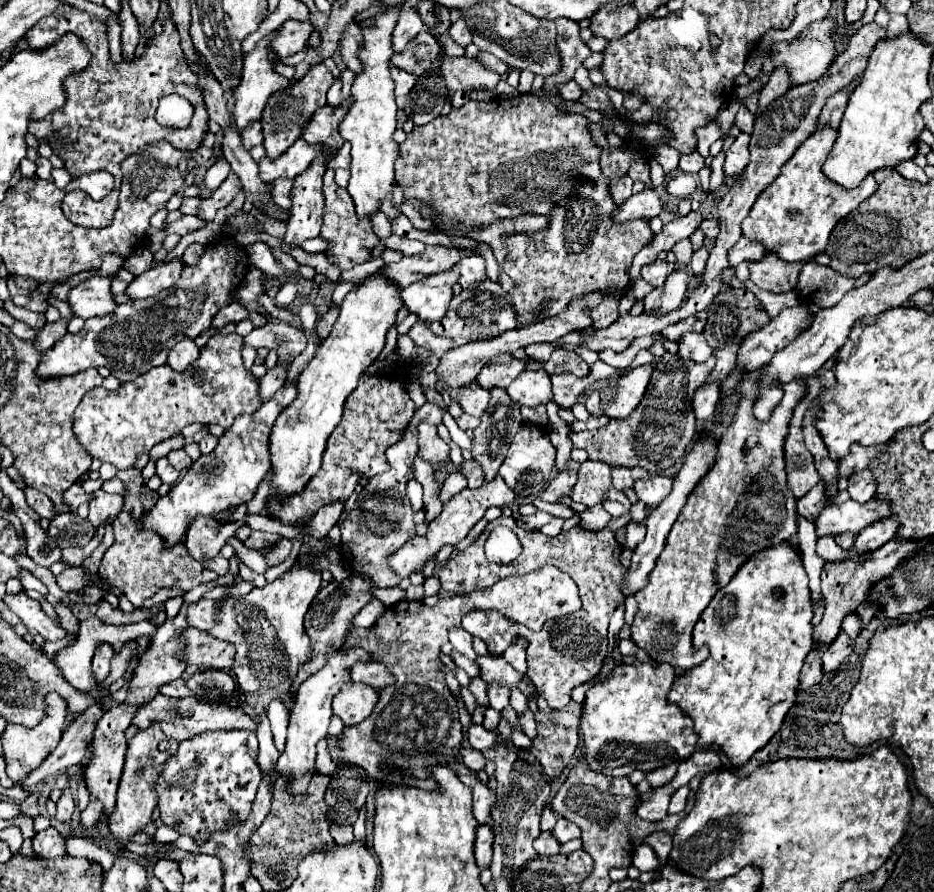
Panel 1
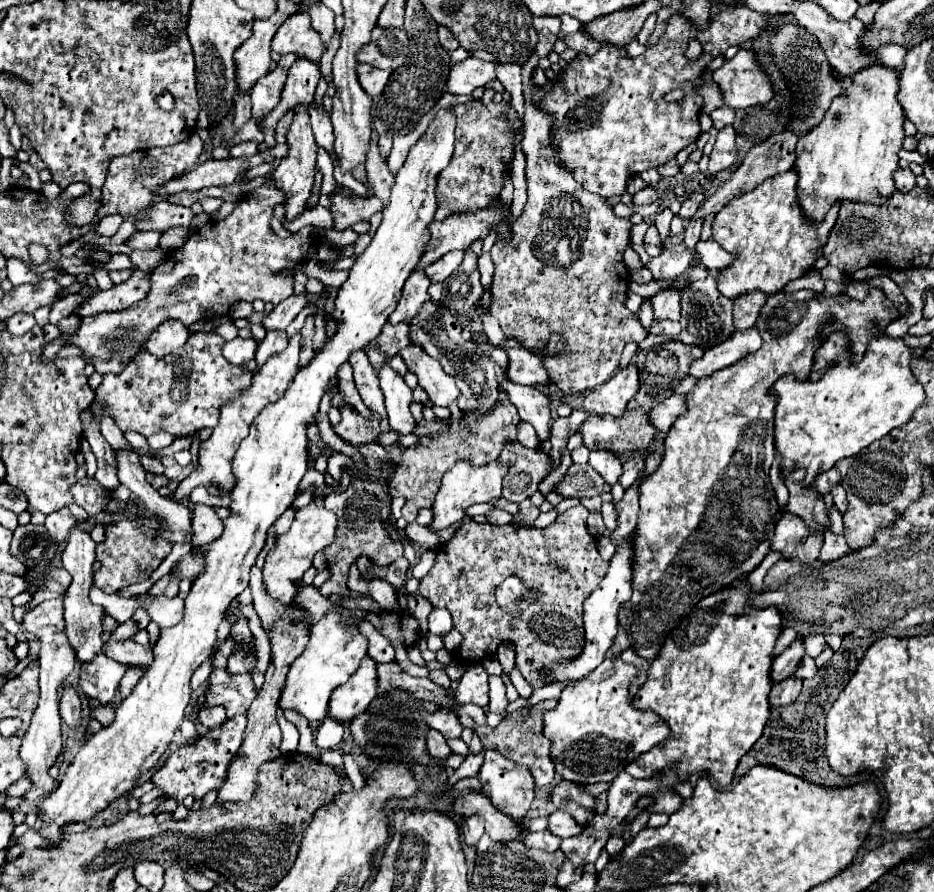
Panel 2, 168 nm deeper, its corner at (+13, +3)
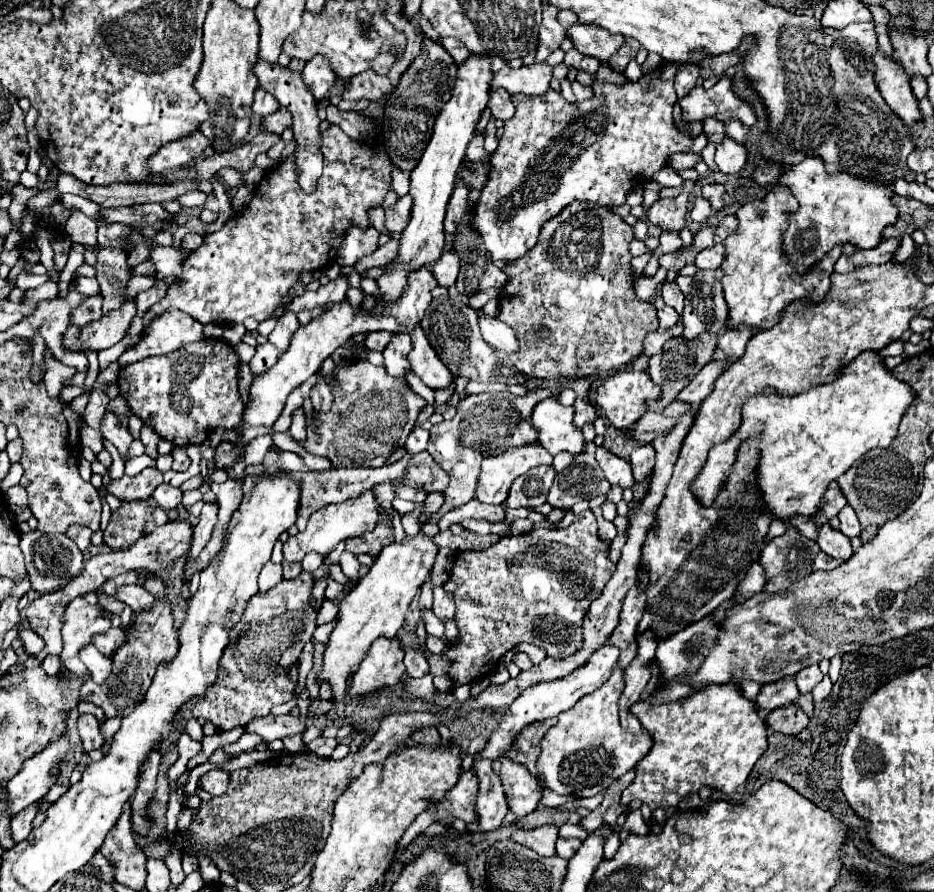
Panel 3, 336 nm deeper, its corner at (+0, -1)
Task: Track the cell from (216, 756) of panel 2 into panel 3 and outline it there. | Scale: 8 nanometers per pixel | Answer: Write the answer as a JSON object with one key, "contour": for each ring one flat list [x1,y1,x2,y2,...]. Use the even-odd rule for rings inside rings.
{"contour":[[269,716,269,718,257,718,257,722,251,722,245,726,249,734,259,734,265,742,271,742,275,738,285,738,291,734,303,734,307,728,307,718,303,716]]}

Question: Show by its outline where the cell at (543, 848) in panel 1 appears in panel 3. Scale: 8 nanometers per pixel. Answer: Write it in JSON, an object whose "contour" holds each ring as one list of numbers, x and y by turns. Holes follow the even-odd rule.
{"contour":[[559,838,557,840,557,856,569,860,579,850,579,846,581,846,581,840,577,840,577,838]]}

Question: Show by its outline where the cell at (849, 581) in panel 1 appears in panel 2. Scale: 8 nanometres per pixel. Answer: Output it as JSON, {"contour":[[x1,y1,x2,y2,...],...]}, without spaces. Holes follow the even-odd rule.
{"contour":[[796,638,778,658,776,662,772,664,772,680,774,682,780,682,788,676,792,676,802,660,802,656,806,654,806,648,804,648,804,640,802,638]]}

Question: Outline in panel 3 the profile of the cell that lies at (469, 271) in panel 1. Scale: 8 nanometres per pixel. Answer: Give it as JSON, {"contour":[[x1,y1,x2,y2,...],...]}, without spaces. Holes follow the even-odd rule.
{"contour":[[453,250,445,252,437,260,437,264,433,266,433,276,435,276,437,284,439,286,445,286,445,288,449,288,449,286,455,284,457,272,459,272,459,258,457,258,457,254]]}

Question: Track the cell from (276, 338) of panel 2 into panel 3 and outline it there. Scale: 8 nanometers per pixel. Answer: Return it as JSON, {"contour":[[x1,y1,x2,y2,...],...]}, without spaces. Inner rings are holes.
{"contour":[[285,312,279,320,277,320,277,326,275,330,269,334,269,342,279,350,279,352,285,352,295,330,297,330,299,322,297,322,297,314,295,312]]}

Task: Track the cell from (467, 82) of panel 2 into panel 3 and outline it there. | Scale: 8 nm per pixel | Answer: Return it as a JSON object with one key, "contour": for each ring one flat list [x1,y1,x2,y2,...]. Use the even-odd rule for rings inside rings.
{"contour":[[523,64,519,70,505,66,499,74,495,74,491,88,505,88,509,94,545,94,549,90,549,82,553,76,553,68,549,64]]}

